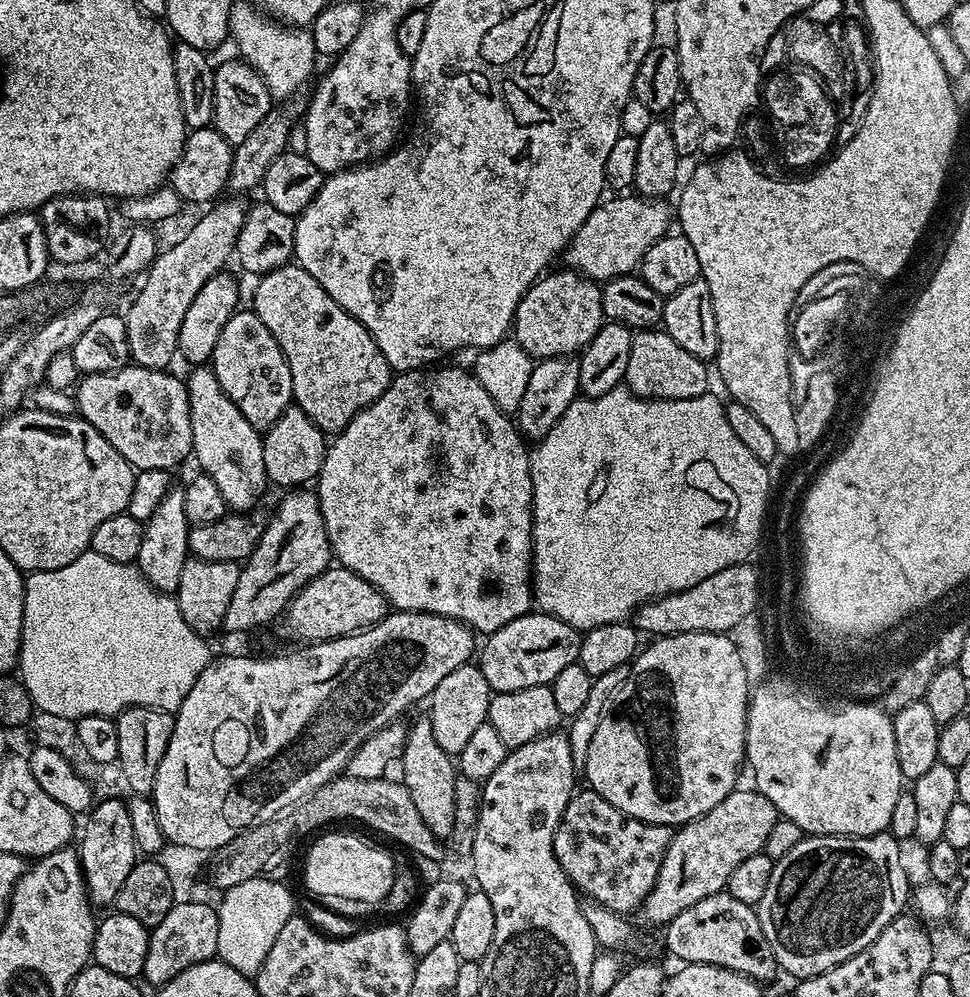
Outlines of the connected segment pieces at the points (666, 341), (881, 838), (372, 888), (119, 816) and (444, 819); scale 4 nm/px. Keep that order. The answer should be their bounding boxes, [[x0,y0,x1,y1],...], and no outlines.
[[624,330,709,400],[758,831,909,978],[304,830,398,905],[78,800,138,905],[398,714,458,838]]

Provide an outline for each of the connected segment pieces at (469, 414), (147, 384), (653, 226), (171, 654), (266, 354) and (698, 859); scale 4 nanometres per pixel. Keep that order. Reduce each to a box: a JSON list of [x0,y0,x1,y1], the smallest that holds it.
[[314,368,534,634],[74,363,192,470],[562,194,674,282],[18,551,214,721],[210,310,292,430],[638,790,778,929]]

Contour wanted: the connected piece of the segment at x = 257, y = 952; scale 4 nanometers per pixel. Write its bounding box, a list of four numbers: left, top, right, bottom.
[216,878,294,977]

